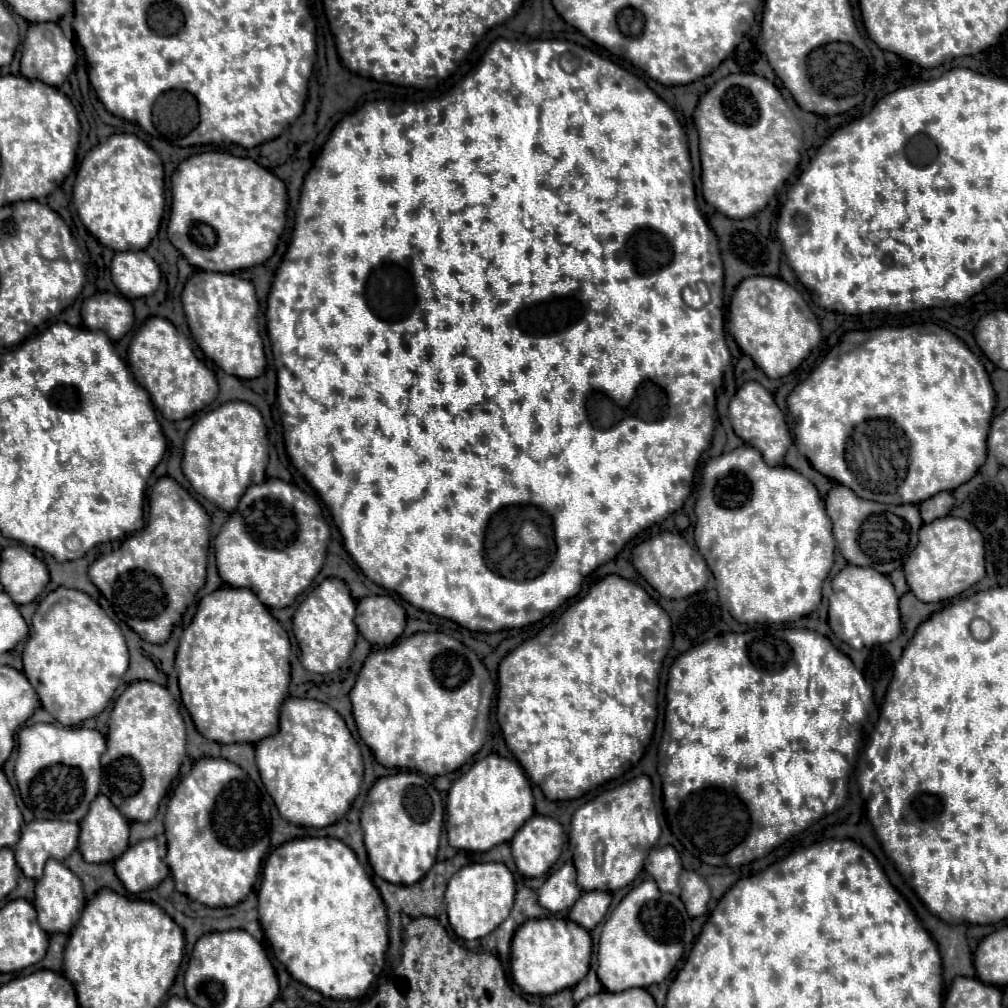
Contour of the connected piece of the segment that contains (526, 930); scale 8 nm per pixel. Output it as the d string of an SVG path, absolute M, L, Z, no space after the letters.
M532 918L526 920L512 940L512 978L526 994L550 996L572 988L588 974L592 956L592 938L588 930L572 920Z

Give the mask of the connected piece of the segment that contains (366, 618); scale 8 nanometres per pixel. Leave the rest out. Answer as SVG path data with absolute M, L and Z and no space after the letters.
M366 596L358 600L356 626L370 644L390 646L406 626L406 612L392 596Z

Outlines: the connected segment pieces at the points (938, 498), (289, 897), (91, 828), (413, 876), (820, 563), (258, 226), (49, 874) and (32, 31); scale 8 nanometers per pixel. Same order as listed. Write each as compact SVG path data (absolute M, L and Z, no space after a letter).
M940 492L940 494L936 494L936 496L932 496L932 498L924 500L924 502L920 502L918 506L920 506L922 520L928 524L928 522L932 522L936 518L946 516L950 512L952 504L954 504L952 494L950 492Z
M296 838L270 852L258 890L258 916L274 956L302 984L328 998L360 998L384 968L388 916L354 850L336 838Z
M98 794L94 798L88 814L80 822L78 848L84 856L84 860L86 862L112 862L112 860L116 860L128 848L128 824L130 822L120 814L120 810L116 810L116 806L112 806L112 802L104 794Z
M418 772L376 780L362 808L360 826L374 872L392 884L416 884L432 868L444 824L444 806L432 782Z
M740 446L734 448L732 452L724 452L716 458L710 458L702 470L702 490L698 494L696 500L696 528L694 528L694 538L696 538L696 546L700 550L700 554L706 558L706 564L710 566L714 578L716 578L716 590L718 590L718 598L720 604L732 614L734 620L744 622L744 624L752 624L752 622L794 622L800 620L802 616L808 616L810 612L814 612L820 606L820 592L822 592L822 582L826 580L832 564L834 564L834 548L836 548L836 540L832 534L832 522L826 514L824 508L824 500L820 498L816 486L802 476L800 472L788 468L788 466L770 466L766 464L766 460L762 458L760 450L756 450L754 446Z
M202 152L180 162L172 174L170 242L184 258L212 272L236 272L268 260L286 224L286 186L252 158Z
M48 858L44 876L36 882L36 898L34 898L40 928L48 934L54 934L54 932L68 934L72 930L72 926L78 922L84 904L86 904L86 898L84 898L80 878L64 862Z
M56 22L30 24L22 44L22 68L20 68L22 76L42 80L44 84L50 84L50 86L60 86L74 70L74 64L76 64L74 43L64 36L62 28Z

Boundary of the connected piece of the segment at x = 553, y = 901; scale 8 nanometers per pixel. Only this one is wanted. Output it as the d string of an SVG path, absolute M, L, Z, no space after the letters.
M566 862L542 884L542 888L538 890L538 902L550 912L560 912L572 908L580 894L582 890L576 884L576 868L574 864Z

